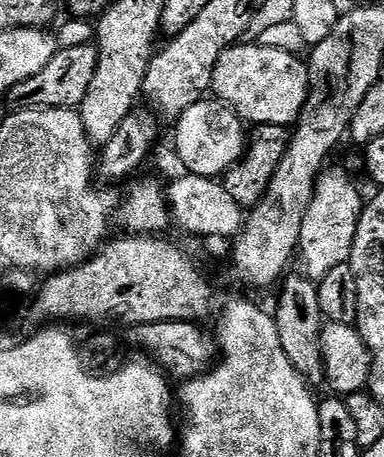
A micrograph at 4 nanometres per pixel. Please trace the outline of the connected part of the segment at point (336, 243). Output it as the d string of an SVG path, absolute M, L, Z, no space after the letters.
M324 169L318 182L315 183L315 195L309 204L309 212L305 212L305 224L301 224L299 250L301 251L301 258L303 254L304 264L307 265L305 273L312 280L323 278L333 268L346 266L350 263L351 249L357 236L357 224L361 220L365 205L365 198L359 195L359 190L351 183L350 176L343 170L331 169Z

